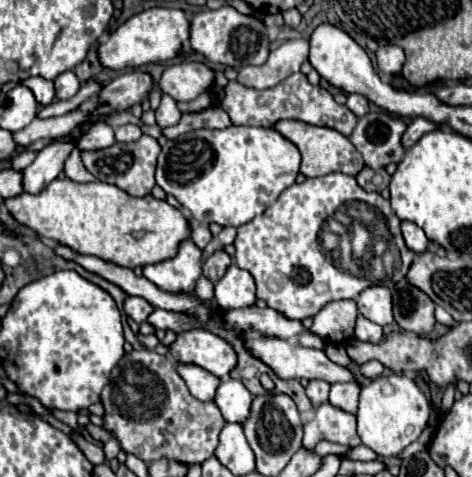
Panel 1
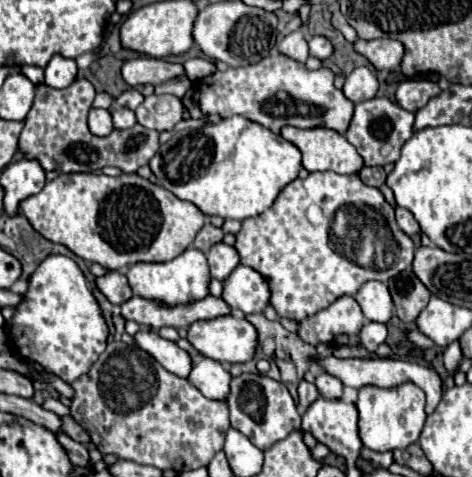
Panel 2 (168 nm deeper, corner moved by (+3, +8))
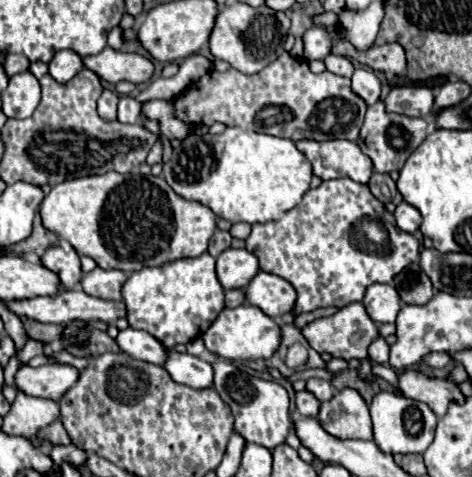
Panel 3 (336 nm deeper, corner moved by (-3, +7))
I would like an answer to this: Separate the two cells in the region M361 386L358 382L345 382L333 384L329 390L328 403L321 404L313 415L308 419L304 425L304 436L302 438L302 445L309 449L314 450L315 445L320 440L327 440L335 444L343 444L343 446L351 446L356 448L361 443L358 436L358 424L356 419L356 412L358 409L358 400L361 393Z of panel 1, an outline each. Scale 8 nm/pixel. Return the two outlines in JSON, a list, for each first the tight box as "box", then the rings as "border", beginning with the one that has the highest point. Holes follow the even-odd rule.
[{"box":[328,381,361,415],"border":[[[356,381],[333,384],[329,390],[328,404],[356,415],[361,388]]]},{"box":[302,404,361,450],"border":[[[321,404],[304,425],[302,445],[314,450],[320,440],[356,448],[361,443],[356,415],[344,412],[332,404]]]}]

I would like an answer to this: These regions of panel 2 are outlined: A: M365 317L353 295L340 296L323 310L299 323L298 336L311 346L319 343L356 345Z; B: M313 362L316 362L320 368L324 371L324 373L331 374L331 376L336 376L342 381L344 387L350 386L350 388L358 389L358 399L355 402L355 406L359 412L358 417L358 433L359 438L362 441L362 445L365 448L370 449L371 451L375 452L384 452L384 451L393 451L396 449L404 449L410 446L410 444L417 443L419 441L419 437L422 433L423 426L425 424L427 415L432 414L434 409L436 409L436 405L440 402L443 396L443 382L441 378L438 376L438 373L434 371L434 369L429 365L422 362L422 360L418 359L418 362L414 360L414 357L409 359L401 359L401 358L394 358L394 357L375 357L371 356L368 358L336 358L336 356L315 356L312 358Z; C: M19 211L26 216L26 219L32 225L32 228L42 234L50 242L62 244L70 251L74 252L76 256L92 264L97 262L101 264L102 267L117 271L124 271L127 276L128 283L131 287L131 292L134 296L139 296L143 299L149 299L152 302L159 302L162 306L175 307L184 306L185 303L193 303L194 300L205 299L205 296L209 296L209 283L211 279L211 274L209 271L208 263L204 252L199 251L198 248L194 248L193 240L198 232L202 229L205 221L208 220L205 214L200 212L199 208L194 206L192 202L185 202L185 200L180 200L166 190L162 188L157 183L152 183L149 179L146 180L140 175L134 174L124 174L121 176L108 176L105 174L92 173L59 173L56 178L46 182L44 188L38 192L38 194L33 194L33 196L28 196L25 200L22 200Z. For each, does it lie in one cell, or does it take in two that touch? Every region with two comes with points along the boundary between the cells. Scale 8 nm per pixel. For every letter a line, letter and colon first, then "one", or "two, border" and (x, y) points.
A: one
B: two, border (358, 389), (368, 384), (391, 387), (412, 382), (424, 393), (424, 411), (427, 414)
C: two, border (192, 245), (190, 244), (179, 255), (167, 261), (137, 261), (131, 263), (125, 270)

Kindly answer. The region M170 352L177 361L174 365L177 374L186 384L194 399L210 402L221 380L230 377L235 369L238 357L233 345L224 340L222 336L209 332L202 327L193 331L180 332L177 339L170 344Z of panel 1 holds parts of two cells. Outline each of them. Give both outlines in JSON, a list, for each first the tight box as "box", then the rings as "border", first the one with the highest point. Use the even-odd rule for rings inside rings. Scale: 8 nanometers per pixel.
[{"box":[170,327,238,380],"border":[[[202,327],[180,332],[177,339],[170,344],[170,349],[176,361],[201,366],[221,380],[230,377],[238,362],[232,344]]]},{"box":[174,361,221,402],"border":[[[177,361],[174,367],[194,399],[202,400],[203,402],[213,400],[214,393],[221,379],[207,372],[207,370],[201,368],[201,366],[189,364],[184,361]]]}]

